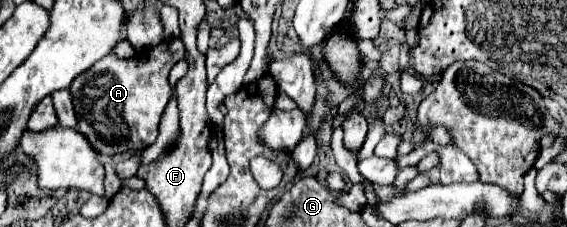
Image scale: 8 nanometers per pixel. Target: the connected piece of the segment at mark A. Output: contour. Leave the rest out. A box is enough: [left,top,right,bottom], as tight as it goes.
[69,38,185,155]

